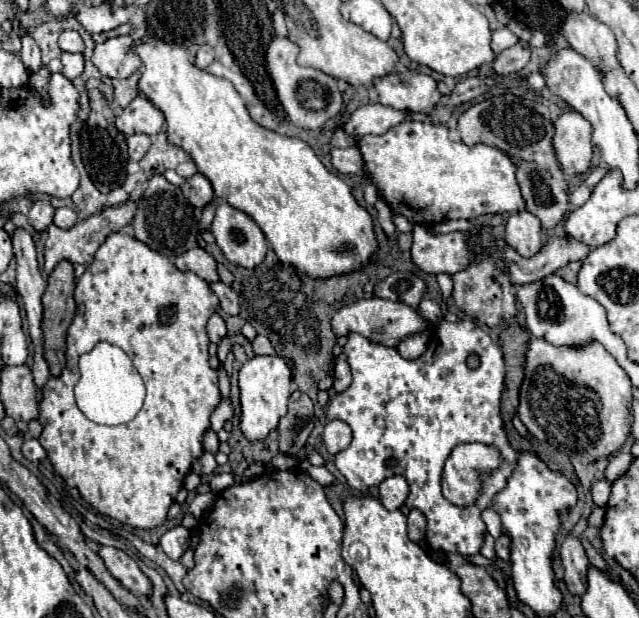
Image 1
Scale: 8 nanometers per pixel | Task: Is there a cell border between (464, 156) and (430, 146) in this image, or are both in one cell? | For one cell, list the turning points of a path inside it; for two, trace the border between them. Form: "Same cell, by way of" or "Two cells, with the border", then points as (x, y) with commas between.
Same cell, by way of (447, 150)

